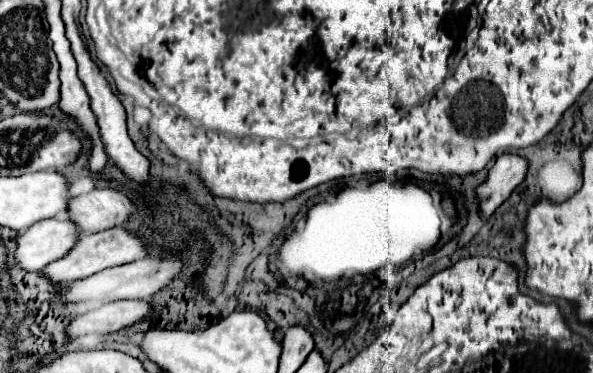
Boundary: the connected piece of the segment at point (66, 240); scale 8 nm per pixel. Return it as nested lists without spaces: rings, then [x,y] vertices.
[[[52,217],[32,225],[24,235],[16,237],[18,265],[26,271],[40,271],[44,265],[64,257],[80,239],[80,229],[72,225],[70,217]]]

